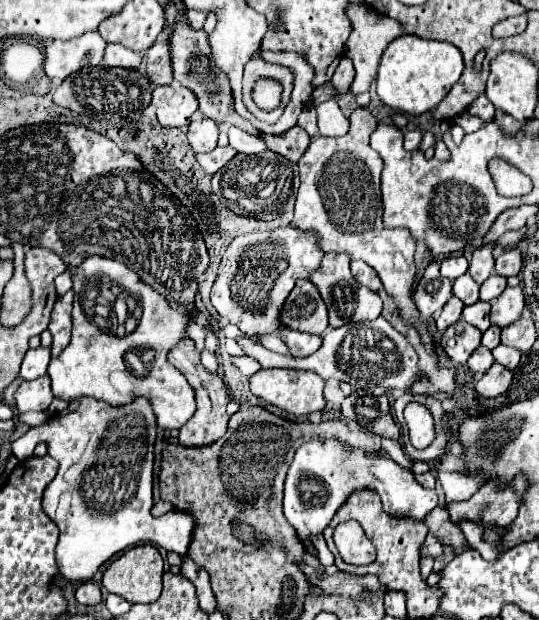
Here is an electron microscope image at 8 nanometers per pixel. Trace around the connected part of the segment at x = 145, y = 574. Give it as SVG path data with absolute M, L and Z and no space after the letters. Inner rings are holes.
M150 544L134 546L130 550L126 550L120 558L116 558L106 568L102 584L106 586L108 592L118 594L118 596L126 598L132 604L136 604L136 602L148 604L148 602L154 602L160 596L160 590L162 590L162 566L164 566L164 560L162 560L160 552L154 546L150 546Z

